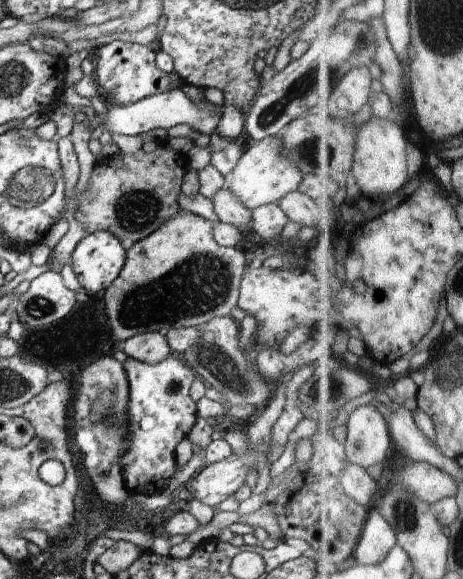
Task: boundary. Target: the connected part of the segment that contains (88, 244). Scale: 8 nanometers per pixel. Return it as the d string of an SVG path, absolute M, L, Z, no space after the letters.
M111 232L85 236L71 254L75 277L88 292L103 291L117 279L125 263L126 250Z

